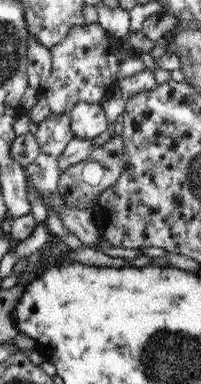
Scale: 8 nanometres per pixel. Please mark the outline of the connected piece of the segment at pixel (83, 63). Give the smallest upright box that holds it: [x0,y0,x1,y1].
[27,23,170,125]

